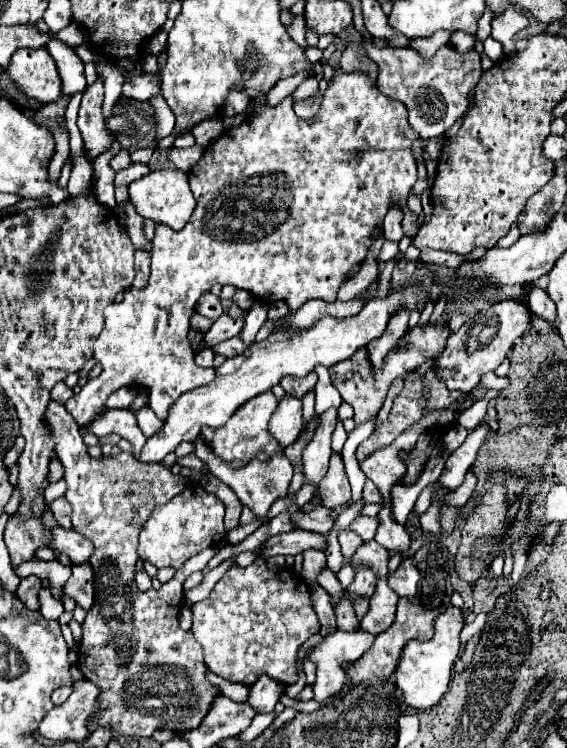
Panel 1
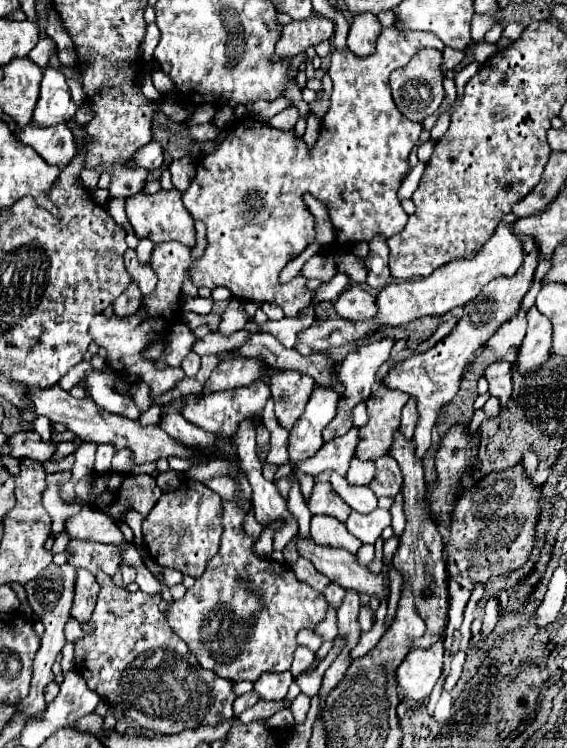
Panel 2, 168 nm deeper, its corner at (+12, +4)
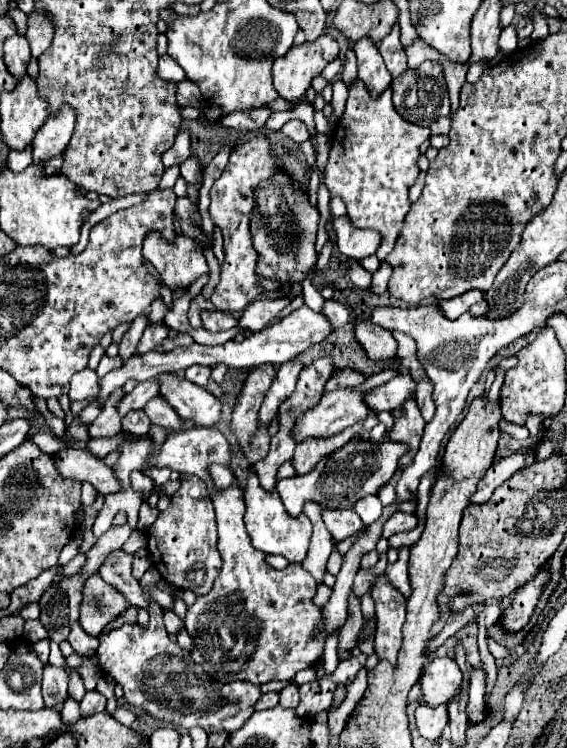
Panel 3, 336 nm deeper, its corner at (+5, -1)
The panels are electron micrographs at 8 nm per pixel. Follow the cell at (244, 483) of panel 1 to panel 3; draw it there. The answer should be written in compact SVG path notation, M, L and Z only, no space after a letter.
M155 397L151 399L143 411L147 413L147 417L151 419L153 425L159 425L159 427L173 427L173 429L179 429L181 427L181 419L179 415L175 415L173 407L163 399L163 397Z

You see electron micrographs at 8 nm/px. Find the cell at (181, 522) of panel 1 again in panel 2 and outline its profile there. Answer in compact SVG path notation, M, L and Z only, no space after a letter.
M184 480L176 490L164 492L142 522L144 544L156 564L162 568L178 568L190 576L200 576L208 560L216 556L222 530L222 500L198 480Z

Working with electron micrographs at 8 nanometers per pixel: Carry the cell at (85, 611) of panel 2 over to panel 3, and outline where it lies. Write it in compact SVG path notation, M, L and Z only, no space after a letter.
M95 573L91 575L91 579L87 579L87 587L83 587L79 623L85 633L97 637L107 627L107 623L111 623L129 607L131 603L127 603L127 599L119 595L115 587L105 583L99 573Z

